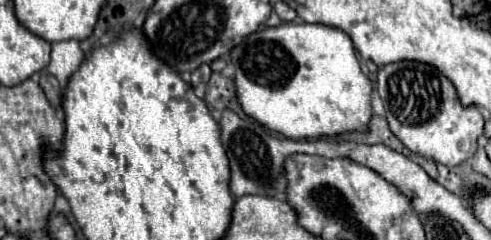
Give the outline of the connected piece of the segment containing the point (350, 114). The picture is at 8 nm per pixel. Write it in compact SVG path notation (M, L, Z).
M281 23L277 27L265 27L263 31L247 37L243 45L233 47L231 63L235 65L239 105L249 117L271 131L283 133L289 139L317 139L321 135L367 129L367 121L371 117L371 81L359 69L351 39L335 27L321 23Z

